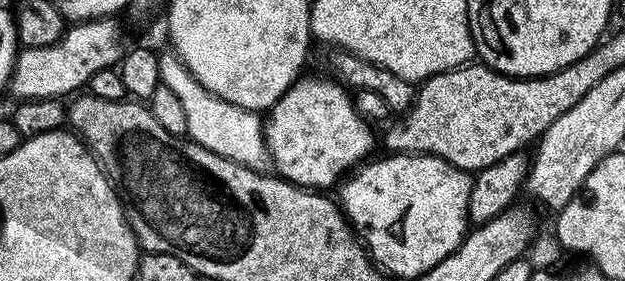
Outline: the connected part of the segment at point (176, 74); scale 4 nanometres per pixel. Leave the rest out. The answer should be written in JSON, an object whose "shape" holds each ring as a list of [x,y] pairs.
{"shape":[[[167,53],[167,55],[163,54],[161,56],[160,77],[162,78],[162,86],[172,89],[172,93],[176,93],[176,98],[180,100],[180,105],[184,109],[184,117],[188,117],[186,135],[189,136],[193,142],[200,144],[204,149],[208,149],[220,157],[228,157],[240,165],[251,167],[253,171],[265,172],[267,168],[271,166],[270,155],[266,152],[264,123],[255,112],[240,109],[236,105],[232,105],[228,101],[224,101],[220,97],[208,93],[208,89],[204,89],[204,85],[200,85],[196,81],[196,77],[192,77],[190,70],[188,70],[188,68],[178,60],[177,55],[173,53]]]}

